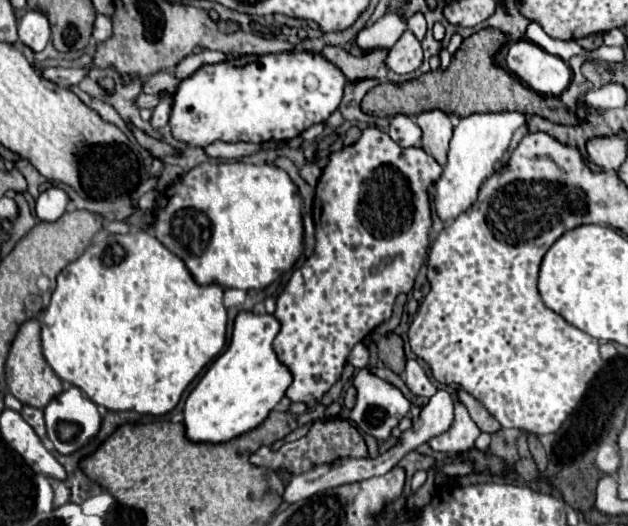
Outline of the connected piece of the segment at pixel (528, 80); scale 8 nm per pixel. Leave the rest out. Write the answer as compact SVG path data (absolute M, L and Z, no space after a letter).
M525 39L509 45L507 67L530 88L541 88L547 95L560 96L570 84L570 68L558 56L550 56Z

